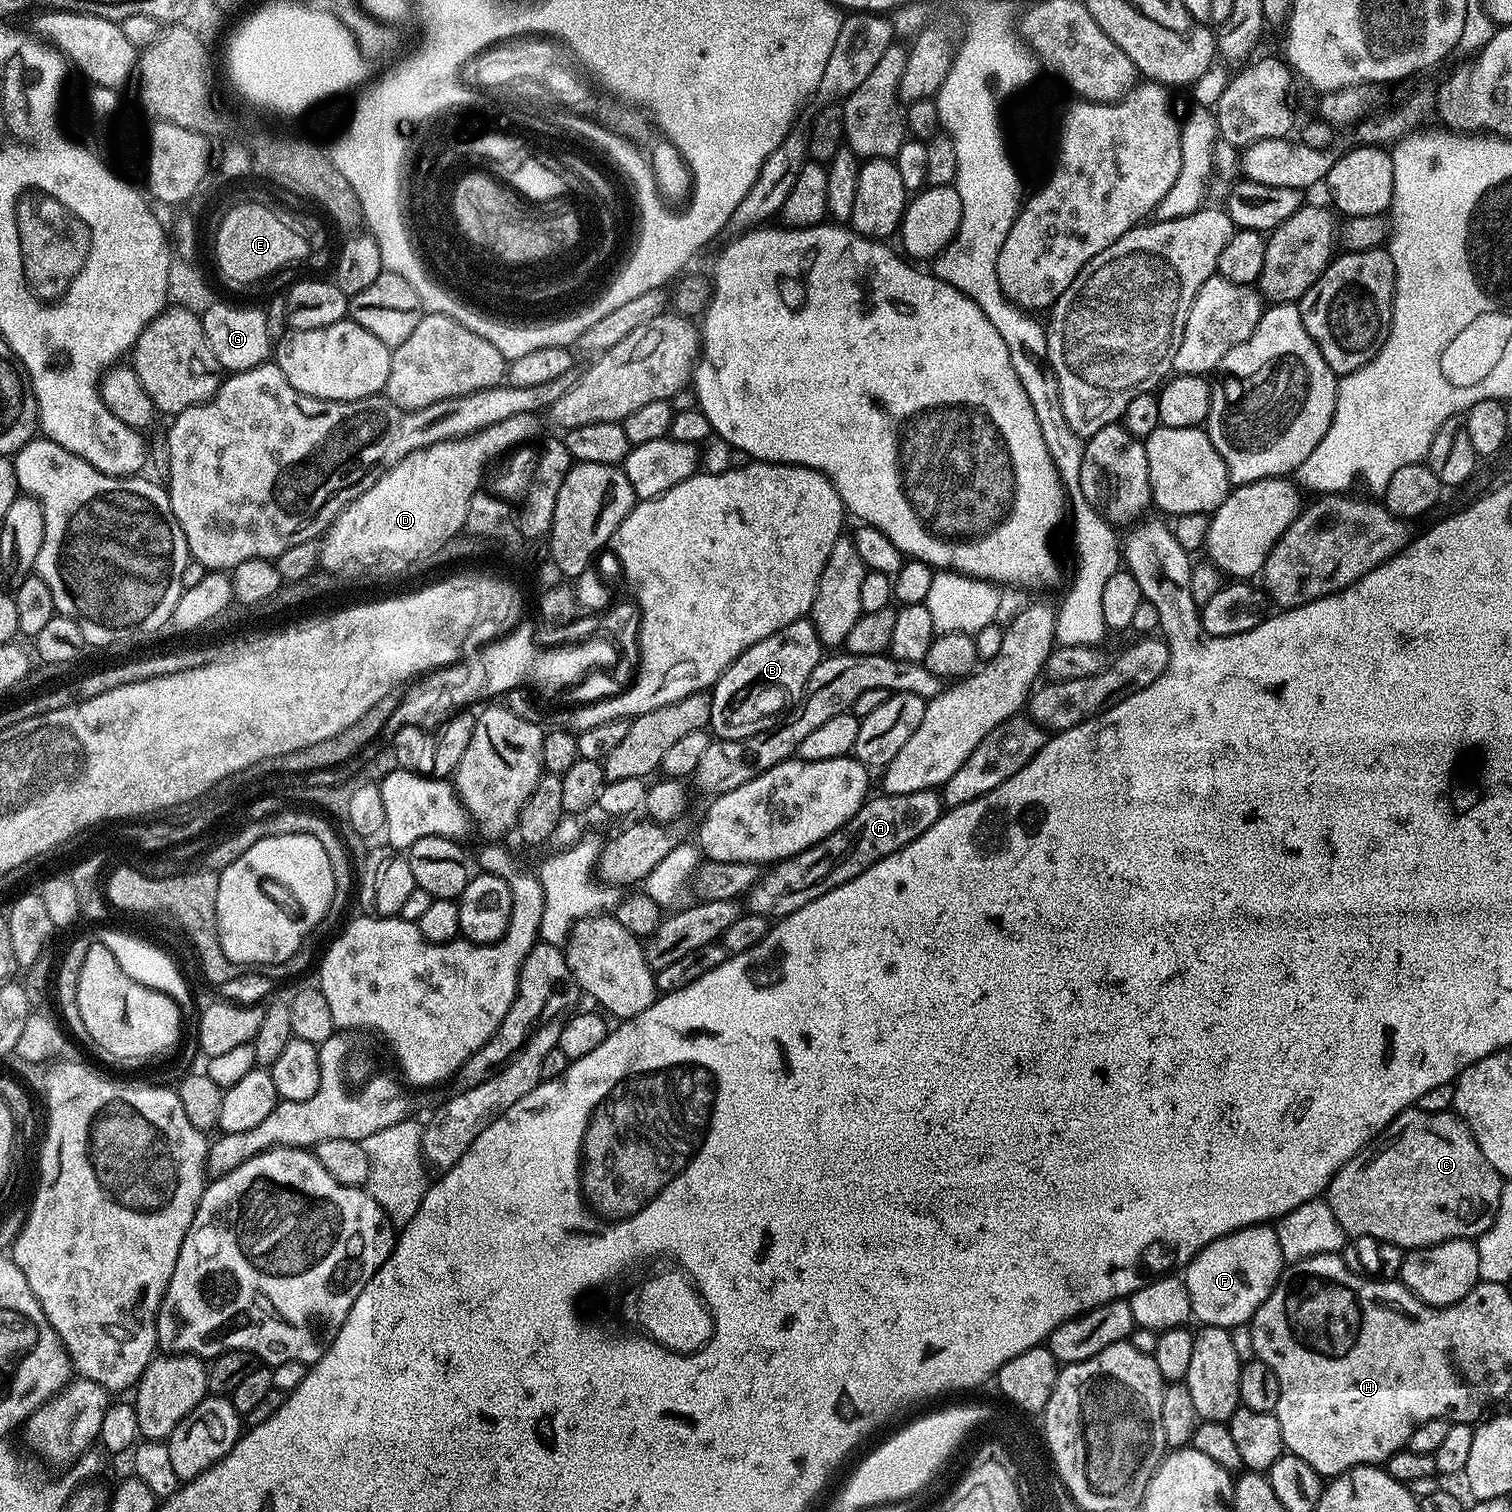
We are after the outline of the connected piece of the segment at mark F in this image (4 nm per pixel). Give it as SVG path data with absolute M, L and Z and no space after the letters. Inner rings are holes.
M1271 1223L1251 1224L1249 1228L1240 1228L1237 1232L1231 1232L1225 1236L1219 1236L1214 1242L1210 1242L1195 1258L1183 1269L1182 1279L1186 1290L1190 1294L1190 1306L1192 1307L1192 1315L1201 1325L1210 1328L1227 1328L1231 1330L1239 1324L1248 1324L1252 1319L1252 1315L1262 1306L1262 1302L1266 1302L1266 1298L1274 1290L1274 1286L1280 1281L1280 1274L1286 1267L1286 1257L1282 1254L1282 1246L1278 1246L1278 1234L1275 1227Z

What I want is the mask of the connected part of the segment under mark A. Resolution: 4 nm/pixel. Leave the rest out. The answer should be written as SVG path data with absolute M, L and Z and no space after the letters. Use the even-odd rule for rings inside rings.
M932 790L897 796L879 795L873 795L865 800L858 814L854 814L854 818L847 820L840 831L830 834L813 848L807 848L804 852L799 852L796 856L773 865L763 875L762 882L747 893L746 902L748 900L751 911L769 918L789 916L794 910L806 906L806 902L814 902L814 898L822 898L822 894L839 890L844 884L850 882L850 878L858 878L858 874L862 874L862 870L871 868L874 861L900 852L910 842L926 834L926 830L930 830L930 826L934 826L934 822L940 816L936 813L936 804L932 804Z

